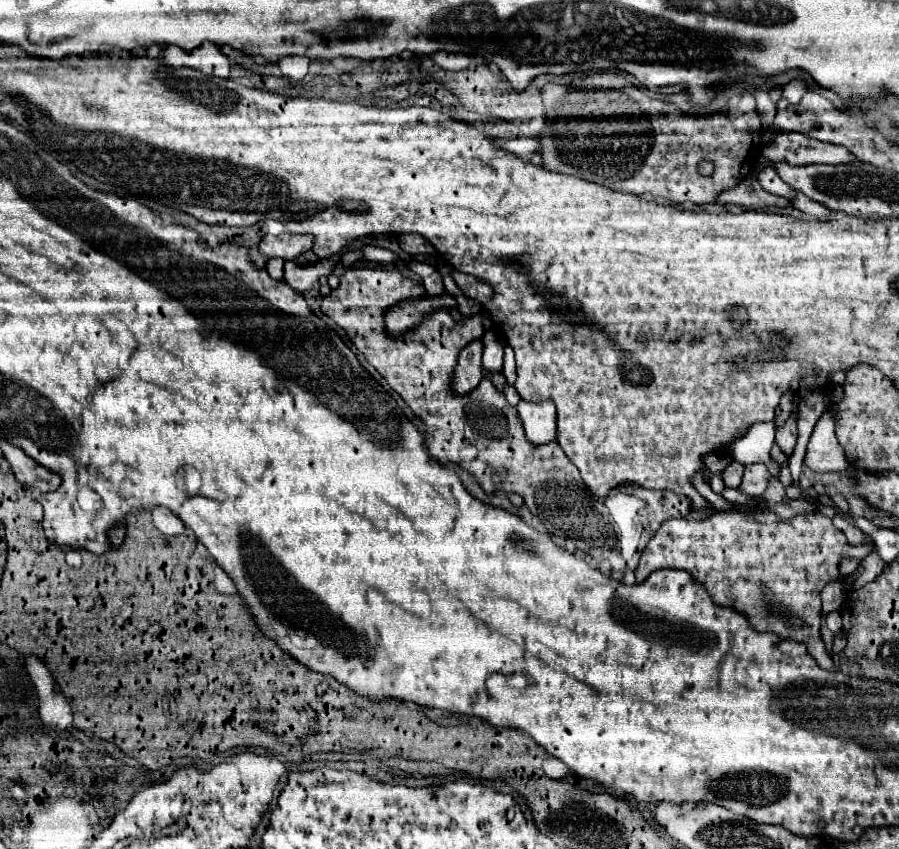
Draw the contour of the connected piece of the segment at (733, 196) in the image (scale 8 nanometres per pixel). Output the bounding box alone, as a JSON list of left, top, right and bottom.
[717,177,787,209]

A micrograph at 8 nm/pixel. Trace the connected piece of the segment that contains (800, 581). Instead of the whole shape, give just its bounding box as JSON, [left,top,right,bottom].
[635,507,871,671]

